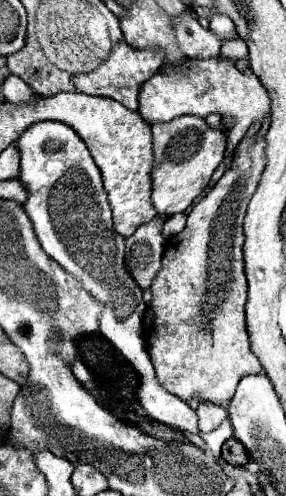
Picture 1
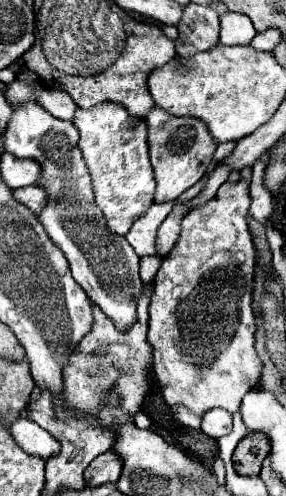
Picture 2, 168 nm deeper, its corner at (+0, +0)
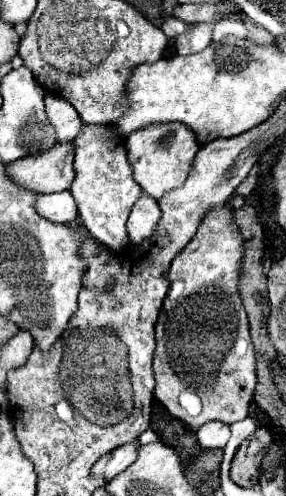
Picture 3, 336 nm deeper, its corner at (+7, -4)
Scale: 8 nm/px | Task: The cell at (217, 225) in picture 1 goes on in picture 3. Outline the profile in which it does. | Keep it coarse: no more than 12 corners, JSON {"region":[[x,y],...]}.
{"region":[[224,208],[170,266],[154,396],[190,428],[248,416],[242,234]]}

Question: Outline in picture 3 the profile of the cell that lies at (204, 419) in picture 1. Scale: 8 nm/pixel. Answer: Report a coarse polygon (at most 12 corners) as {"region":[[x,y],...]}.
{"region":[[208,422],[196,432],[200,448],[224,448],[230,426]]}

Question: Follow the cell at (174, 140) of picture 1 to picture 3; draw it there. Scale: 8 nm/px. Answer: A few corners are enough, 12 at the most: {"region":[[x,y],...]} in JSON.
{"region":[[184,124],[126,138],[134,180],[154,200],[184,184],[200,146]]}

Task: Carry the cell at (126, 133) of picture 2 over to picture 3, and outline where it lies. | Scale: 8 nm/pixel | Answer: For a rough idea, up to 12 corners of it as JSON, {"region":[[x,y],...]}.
{"region":[[84,126],[70,190],[82,224],[118,252],[142,188],[124,138]]}

